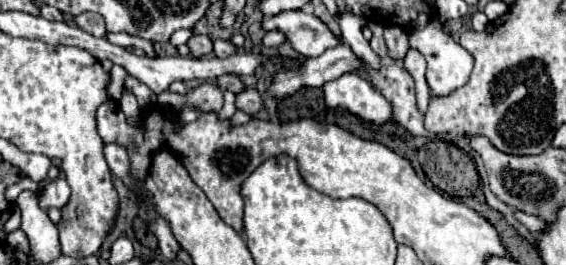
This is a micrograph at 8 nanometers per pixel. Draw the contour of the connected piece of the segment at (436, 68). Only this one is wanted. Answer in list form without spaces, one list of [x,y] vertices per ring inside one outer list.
[[[433,19],[425,29],[413,29],[409,33],[409,45],[417,51],[421,51],[427,59],[427,83],[433,95],[449,95],[451,91],[463,87],[473,71],[475,59],[473,55],[463,49],[451,35],[443,33],[441,23],[437,19]]]

